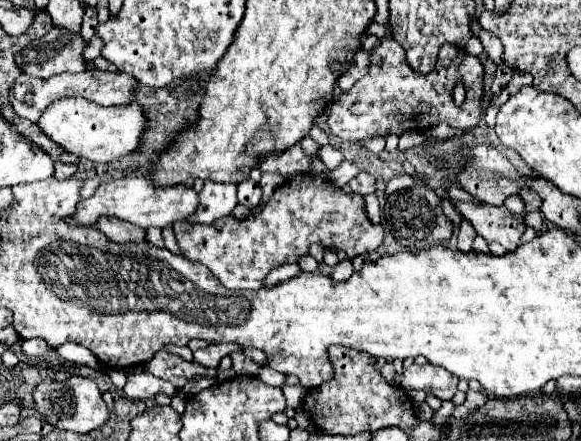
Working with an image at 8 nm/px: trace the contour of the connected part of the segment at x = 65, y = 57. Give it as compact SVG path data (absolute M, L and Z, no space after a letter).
M54 27L50 33L46 33L44 37L40 39L34 39L30 41L18 55L16 55L16 63L18 67L22 67L24 73L28 75L34 75L34 77L42 77L42 79L48 79L52 75L58 75L58 73L80 73L86 69L86 59L84 59L84 49L88 47L88 43L82 39L82 33L70 33L68 29L60 29L60 27Z

